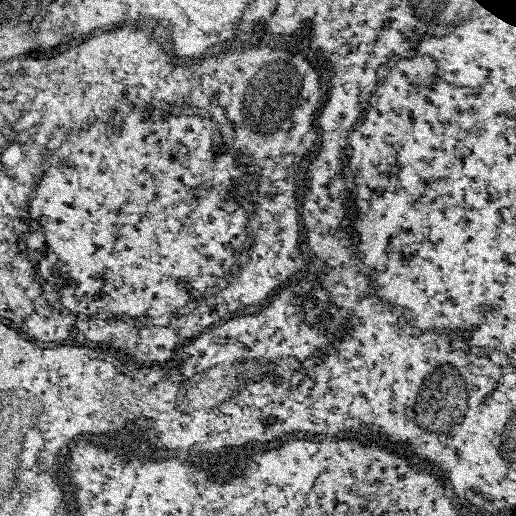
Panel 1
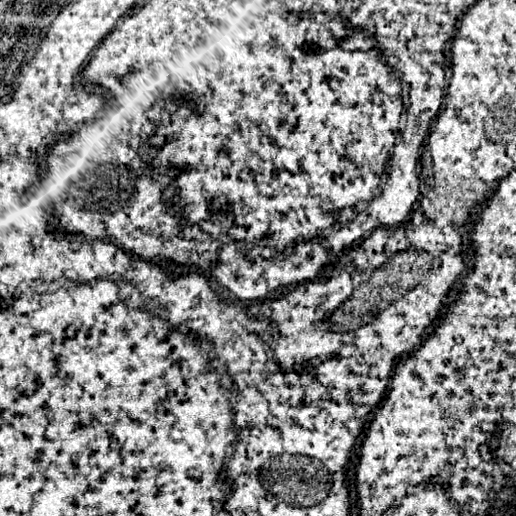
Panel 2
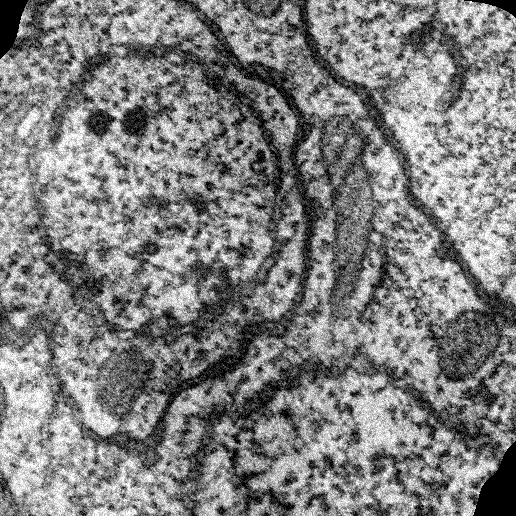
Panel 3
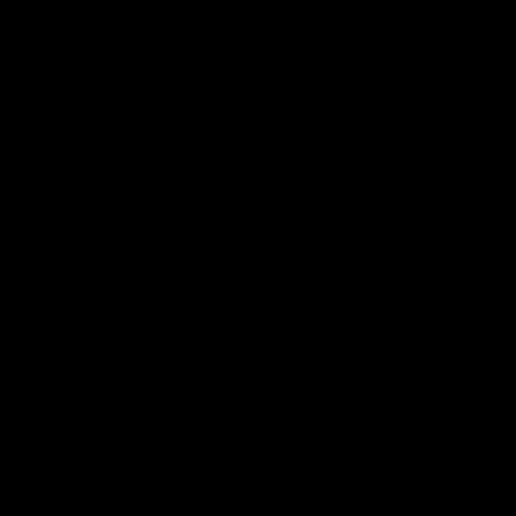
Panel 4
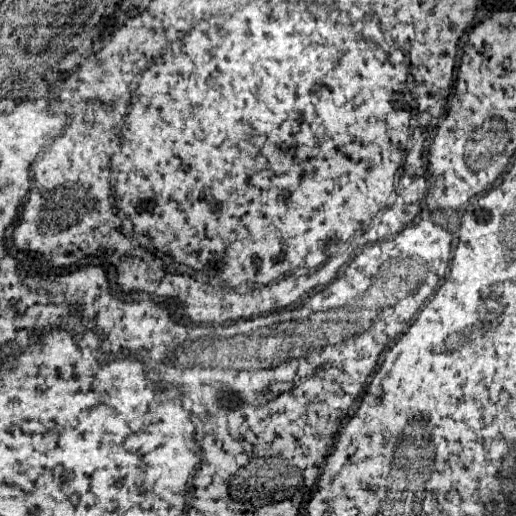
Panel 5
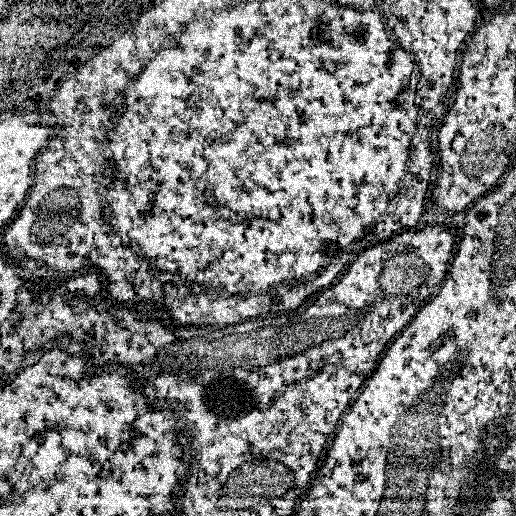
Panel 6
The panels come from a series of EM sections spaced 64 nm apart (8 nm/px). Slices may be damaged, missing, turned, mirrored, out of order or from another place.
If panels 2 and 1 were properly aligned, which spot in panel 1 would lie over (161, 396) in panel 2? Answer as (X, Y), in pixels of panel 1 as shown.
(433, 236)

